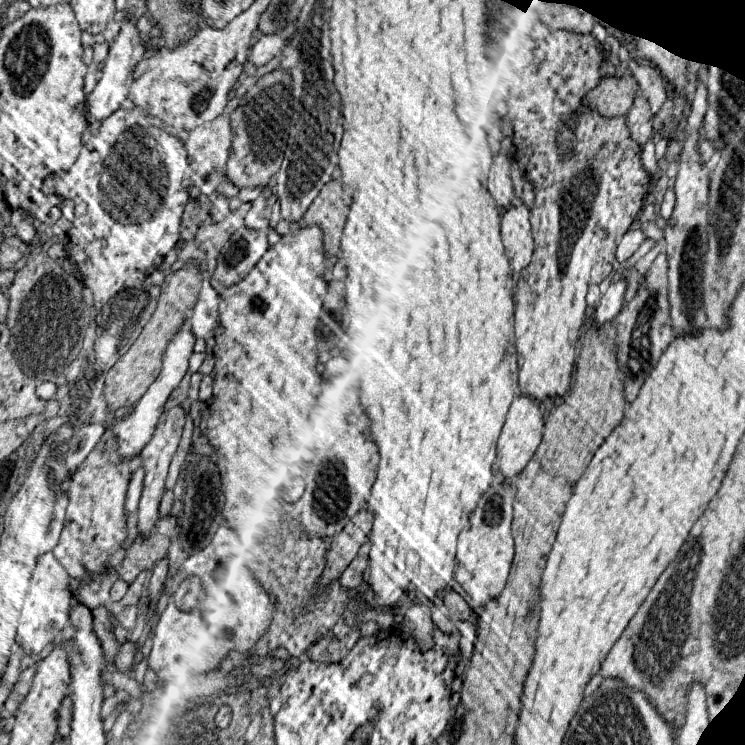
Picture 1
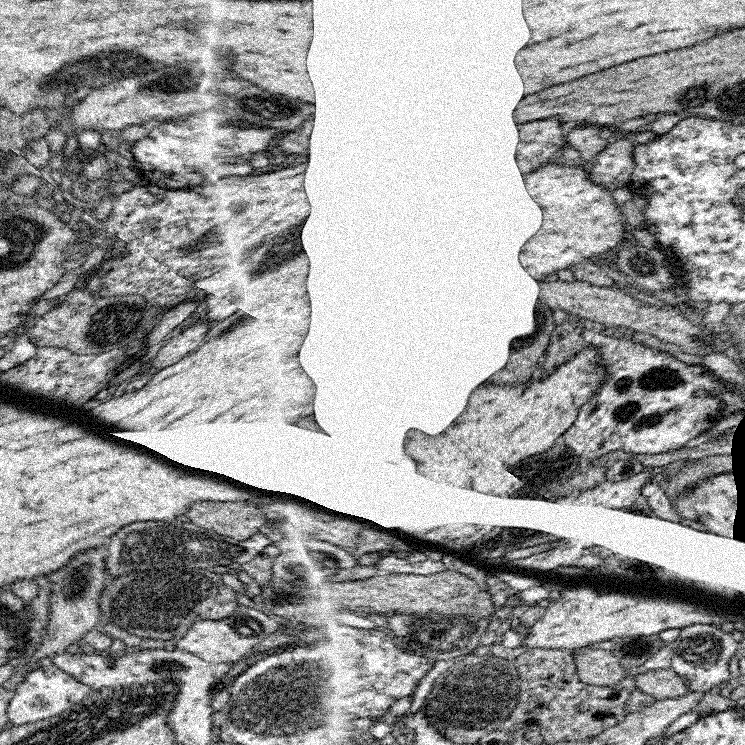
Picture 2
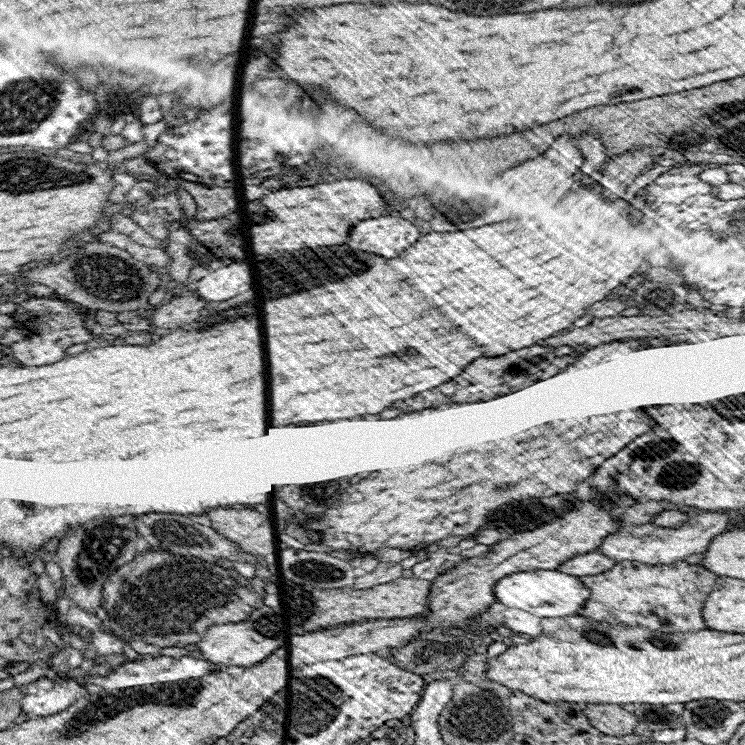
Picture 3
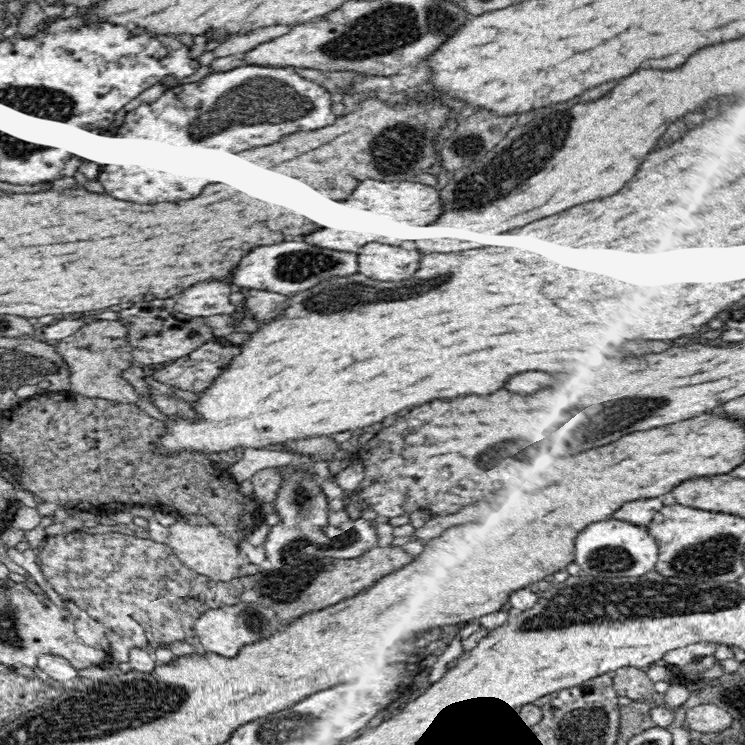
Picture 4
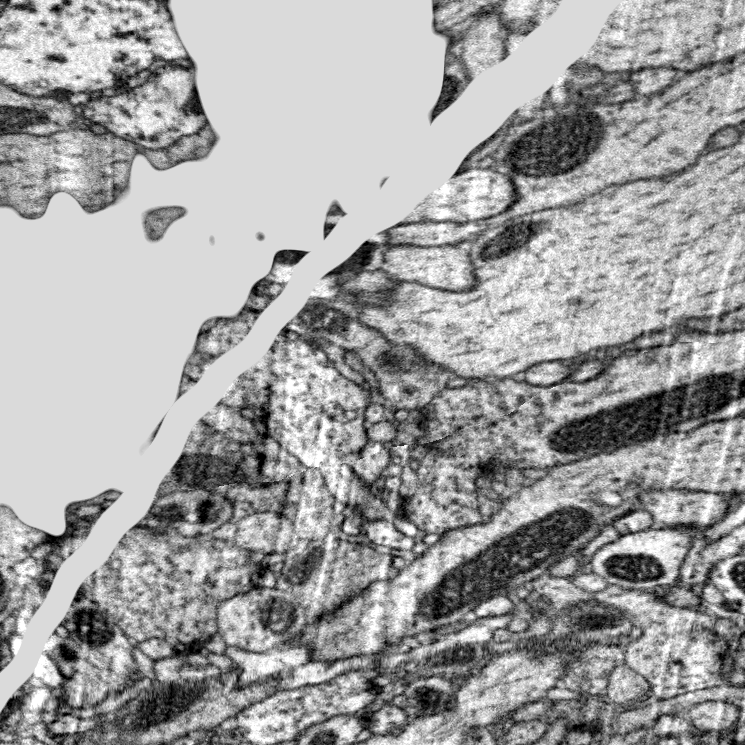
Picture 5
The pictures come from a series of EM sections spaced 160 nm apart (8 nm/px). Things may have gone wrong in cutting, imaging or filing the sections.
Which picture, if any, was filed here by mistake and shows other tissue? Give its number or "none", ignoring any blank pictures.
none

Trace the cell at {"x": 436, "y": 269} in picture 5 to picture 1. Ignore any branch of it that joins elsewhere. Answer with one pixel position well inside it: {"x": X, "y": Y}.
{"x": 520, "y": 436}

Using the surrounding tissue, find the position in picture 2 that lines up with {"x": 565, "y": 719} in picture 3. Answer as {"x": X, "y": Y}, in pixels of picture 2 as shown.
{"x": 565, "y": 678}

